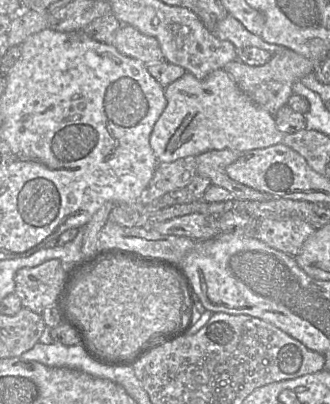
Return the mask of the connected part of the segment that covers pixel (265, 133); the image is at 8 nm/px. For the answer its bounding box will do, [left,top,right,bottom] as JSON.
[150,69,286,163]

